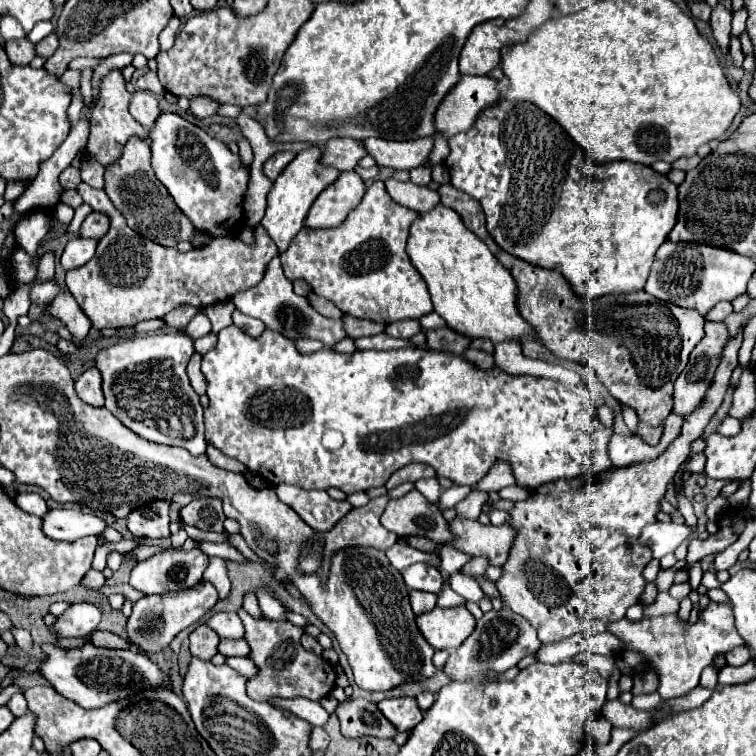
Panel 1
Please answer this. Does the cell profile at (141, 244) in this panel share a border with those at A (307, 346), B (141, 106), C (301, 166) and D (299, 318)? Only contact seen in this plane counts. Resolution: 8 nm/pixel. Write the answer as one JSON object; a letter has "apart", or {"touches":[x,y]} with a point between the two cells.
{"A":"apart","B":"apart","C":{"touches":[270,237]},"D":{"touches":[251,287]}}

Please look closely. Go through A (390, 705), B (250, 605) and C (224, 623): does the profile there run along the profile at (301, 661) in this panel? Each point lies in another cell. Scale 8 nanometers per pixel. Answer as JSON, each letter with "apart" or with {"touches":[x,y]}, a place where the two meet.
{"A":"apart","B":{"touches":[253,615]},"C":{"touches":[242,623]}}

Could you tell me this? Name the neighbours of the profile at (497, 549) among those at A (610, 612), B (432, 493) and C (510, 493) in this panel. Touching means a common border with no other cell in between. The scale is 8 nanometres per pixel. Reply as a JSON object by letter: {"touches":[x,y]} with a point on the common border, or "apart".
{"A":{"touches":[512,542]},"B":"apart","C":"apart"}

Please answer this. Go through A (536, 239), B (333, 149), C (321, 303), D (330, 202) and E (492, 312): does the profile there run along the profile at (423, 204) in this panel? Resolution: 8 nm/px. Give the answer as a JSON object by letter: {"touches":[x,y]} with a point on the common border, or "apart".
{"A":"apart","B":"apart","C":"apart","D":"apart","E":{"touches":[428,210]}}

